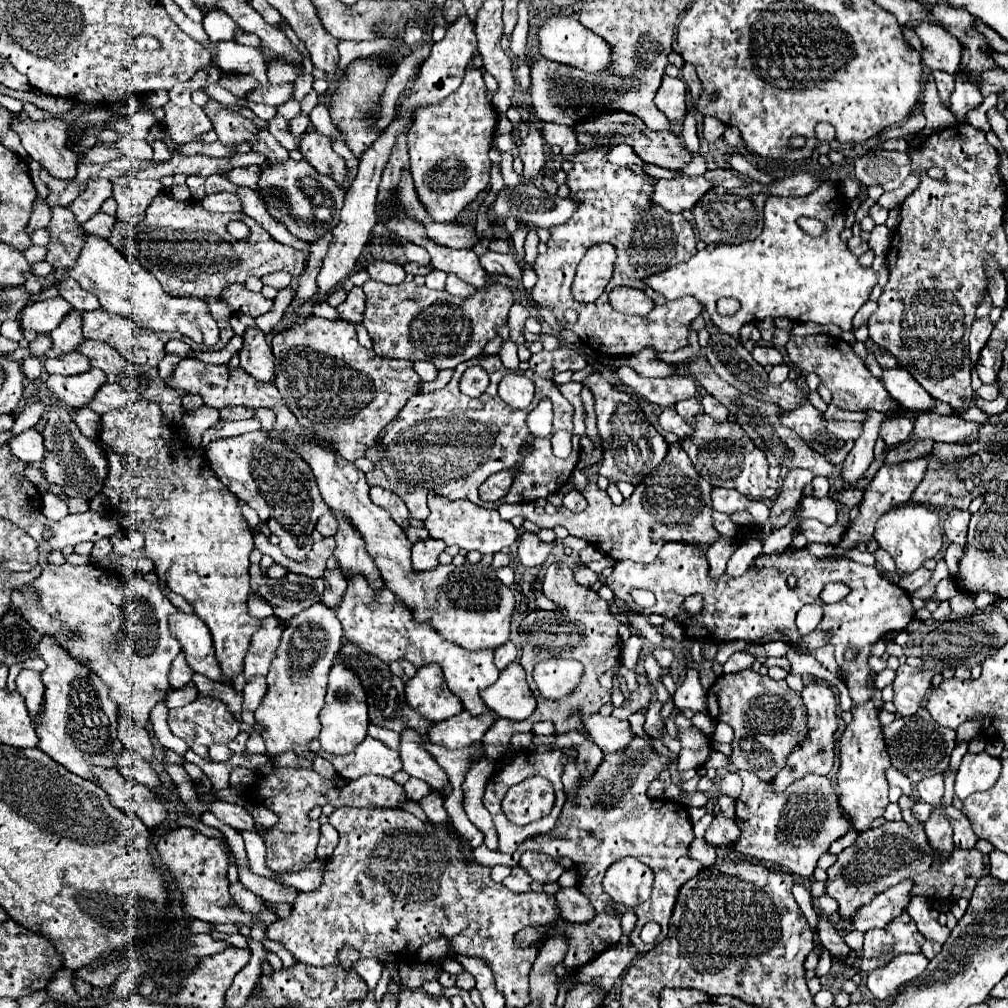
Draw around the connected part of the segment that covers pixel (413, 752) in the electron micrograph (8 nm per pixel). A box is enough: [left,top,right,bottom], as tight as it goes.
[400,729,448,793]

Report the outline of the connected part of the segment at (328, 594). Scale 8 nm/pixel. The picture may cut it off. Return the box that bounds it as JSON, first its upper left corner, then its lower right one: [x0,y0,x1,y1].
[322,565,346,609]

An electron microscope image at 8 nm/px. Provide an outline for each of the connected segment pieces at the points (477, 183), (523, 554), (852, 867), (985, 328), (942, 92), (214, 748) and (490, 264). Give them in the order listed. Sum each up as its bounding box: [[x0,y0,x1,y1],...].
[[408,69,498,221],[518,533,556,567],[826,821,990,919],[970,317,992,363],[934,71,954,107],[208,743,232,763],[480,251,522,281]]

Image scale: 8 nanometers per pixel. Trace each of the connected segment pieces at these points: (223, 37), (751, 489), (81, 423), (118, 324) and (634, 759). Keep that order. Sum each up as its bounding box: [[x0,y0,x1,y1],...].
[[204,9,236,43],[680,415,780,499],[72,407,100,437],[82,309,136,363],[474,737,706,975]]

